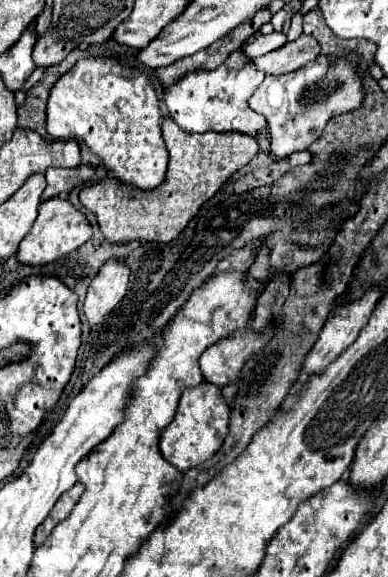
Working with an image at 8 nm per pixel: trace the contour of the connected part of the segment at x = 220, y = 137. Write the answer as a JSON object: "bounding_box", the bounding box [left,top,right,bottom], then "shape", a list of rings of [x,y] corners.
{"bounding_box":[79,118,259,244],"shape":[[[171,118],[163,120],[161,130],[169,150],[169,170],[161,186],[145,192],[125,186],[115,178],[105,178],[99,184],[87,186],[79,192],[81,206],[97,216],[103,236],[113,244],[125,244],[133,240],[167,244],[175,240],[197,214],[197,210],[229,180],[229,176],[249,164],[259,152],[257,140],[241,132],[187,134]]]}

